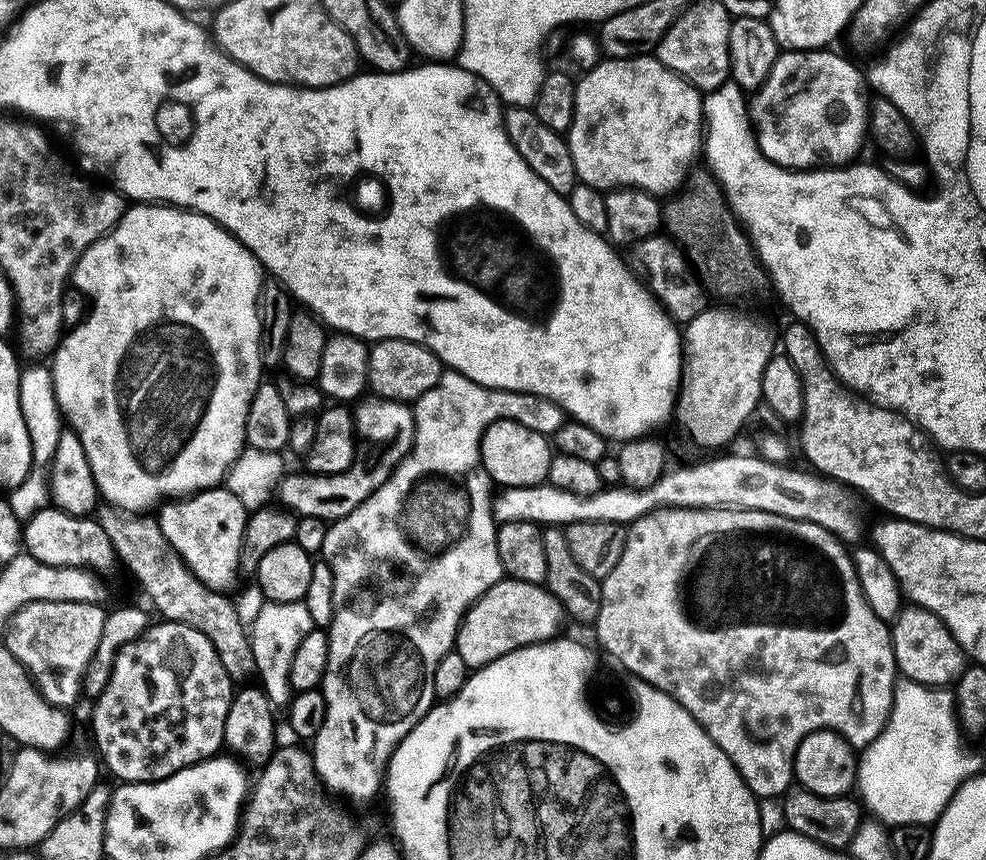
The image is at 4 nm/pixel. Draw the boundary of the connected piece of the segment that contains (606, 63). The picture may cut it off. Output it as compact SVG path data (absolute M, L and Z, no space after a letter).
M652 54L631 56L630 58L622 58L621 60L604 58L601 59L600 63L594 65L594 67L587 69L581 76L584 77L579 77L576 80L574 118L566 133L568 149L574 158L574 170L576 171L577 181L601 190L611 190L619 186L625 186L627 188L641 188L642 191L653 194L661 194L660 192L670 194L676 189L679 189L686 178L687 168L689 167L688 162L702 148L702 133L705 131L706 121L704 119L704 101L700 89L695 88L692 83L685 80L683 76L678 75L674 70L670 70Z

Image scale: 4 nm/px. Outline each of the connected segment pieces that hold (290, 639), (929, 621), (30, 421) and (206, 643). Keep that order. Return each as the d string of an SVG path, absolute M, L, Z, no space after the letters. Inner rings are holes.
M302 602L261 603L256 617L250 620L250 639L252 641L252 663L255 671L260 671L259 683L273 705L284 706L291 701L294 689L290 682L290 662L294 662L294 650L298 650L298 642L313 631L314 625L310 618L310 610Z
M915 606L901 607L890 627L896 667L903 679L929 686L948 686L959 680L966 667L965 649L933 612Z
M25 367L21 371L20 405L22 406L22 418L26 422L26 430L30 434L30 442L32 443L32 468L28 471L28 477L16 488L11 489L7 501L16 519L24 522L27 521L28 517L39 512L40 509L49 507L50 469L55 458L55 450L62 429L60 404L56 401L56 390L52 385L52 374L47 367Z
M160 622L157 628L156 625L149 627L144 635L124 646L116 655L108 685L94 700L96 709L92 712L92 732L100 747L98 756L103 767L107 771L109 768L117 776L117 781L151 784L154 780L170 778L199 760L217 755L224 744L226 714L233 695L234 681L222 666L206 634L172 622Z

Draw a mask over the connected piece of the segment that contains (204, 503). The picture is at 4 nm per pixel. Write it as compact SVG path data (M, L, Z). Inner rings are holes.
M224 486L206 488L177 500L180 500L177 504L164 502L159 505L158 519L162 534L166 534L172 549L203 584L217 590L228 590L241 571L249 509L244 508L236 495Z

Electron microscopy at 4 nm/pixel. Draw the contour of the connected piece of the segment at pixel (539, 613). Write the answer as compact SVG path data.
M505 578L490 586L490 590L479 596L464 613L456 631L454 651L462 656L469 669L483 668L514 650L553 639L559 633L556 631L560 628L560 619L565 616L560 602L547 587Z

